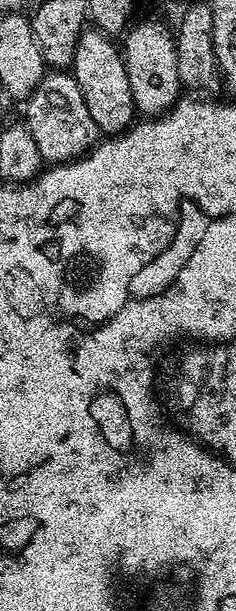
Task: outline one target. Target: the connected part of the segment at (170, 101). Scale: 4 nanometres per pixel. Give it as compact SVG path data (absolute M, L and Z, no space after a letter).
M138 20L126 29L122 37L124 40L121 40L121 51L125 70L129 74L129 87L133 90L136 113L154 118L170 112L181 98L175 34L159 20Z

